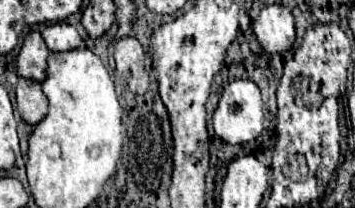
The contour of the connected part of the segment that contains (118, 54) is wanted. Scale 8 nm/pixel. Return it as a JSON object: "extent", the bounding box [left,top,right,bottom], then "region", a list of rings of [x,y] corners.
{"extent":[114,38,150,94],"region":[[[136,38],[118,40],[114,50],[114,60],[116,60],[116,72],[120,72],[120,76],[126,78],[128,88],[134,94],[146,94],[150,76],[144,68],[142,44]]]}

